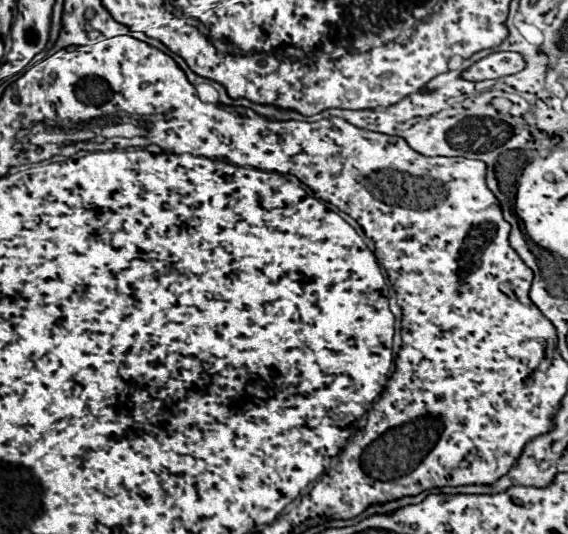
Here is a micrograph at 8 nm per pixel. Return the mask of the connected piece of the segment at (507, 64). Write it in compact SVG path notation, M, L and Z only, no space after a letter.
M494 52L478 62L474 62L470 68L466 68L460 76L472 82L488 80L488 78L502 78L508 74L516 74L524 68L524 60L516 52Z

